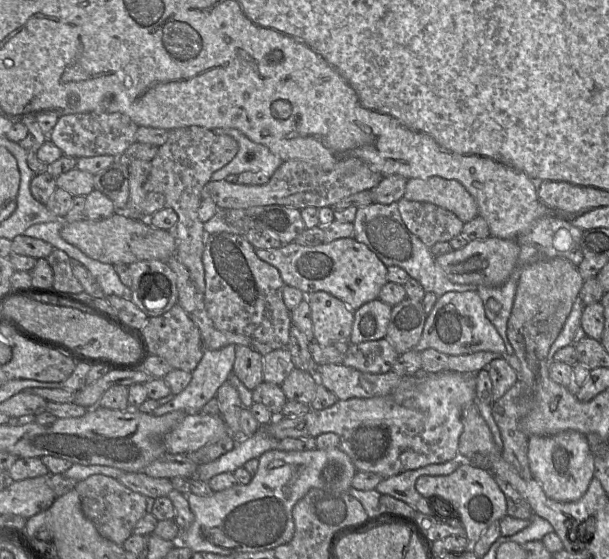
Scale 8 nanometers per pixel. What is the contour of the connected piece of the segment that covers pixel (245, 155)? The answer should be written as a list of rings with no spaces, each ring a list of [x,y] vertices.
[[[216,128],[213,132],[229,135],[238,143],[236,156],[224,167],[214,172],[212,181],[224,180],[228,175],[239,175],[242,172],[262,172],[271,177],[283,162],[264,145],[255,143],[239,130],[234,128]]]

